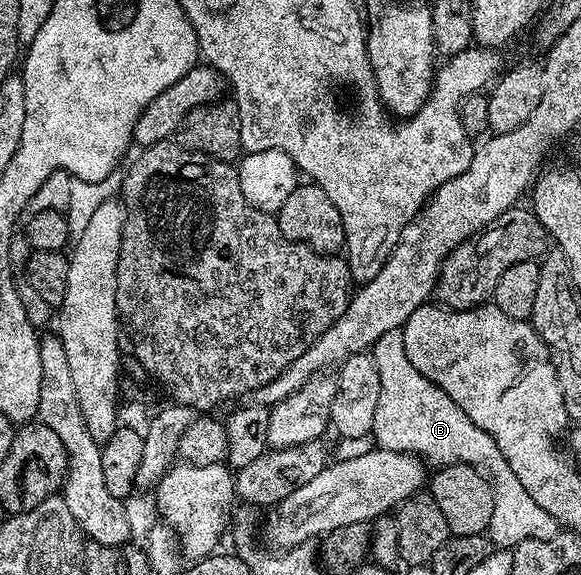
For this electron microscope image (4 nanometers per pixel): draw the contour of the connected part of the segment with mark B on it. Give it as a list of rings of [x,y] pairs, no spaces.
[[[402,329],[385,332],[369,353],[377,364],[377,376],[381,380],[381,397],[377,399],[377,412],[373,416],[371,429],[378,449],[413,454],[427,464],[439,462],[435,464],[472,466],[479,474],[484,474],[495,497],[493,516],[486,533],[496,547],[513,548],[525,540],[553,540],[553,536],[561,533],[559,521],[549,516],[549,512],[545,512],[545,508],[529,496],[525,484],[517,480],[493,436],[489,436],[485,428],[477,428],[477,424],[461,412],[445,391],[409,364]]]

